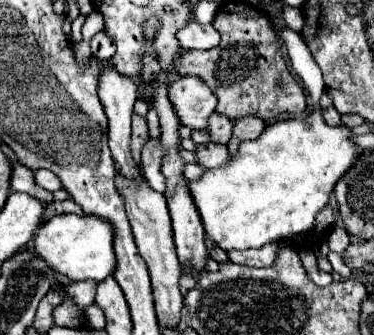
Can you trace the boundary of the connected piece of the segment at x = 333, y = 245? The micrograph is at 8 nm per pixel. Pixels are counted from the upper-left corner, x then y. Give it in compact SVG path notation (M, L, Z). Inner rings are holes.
M337 225L337 227L329 233L329 237L327 237L327 245L329 245L331 251L343 253L343 251L347 249L347 245L349 245L349 233L347 233L343 227Z

